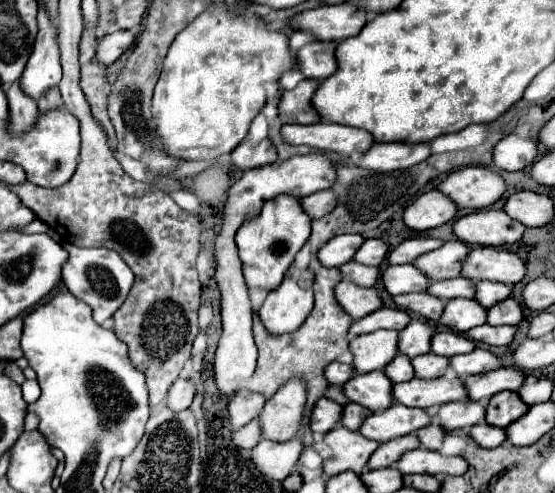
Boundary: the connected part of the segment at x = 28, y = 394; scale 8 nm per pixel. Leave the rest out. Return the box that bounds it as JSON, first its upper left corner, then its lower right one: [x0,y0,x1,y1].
[21,381,41,403]

